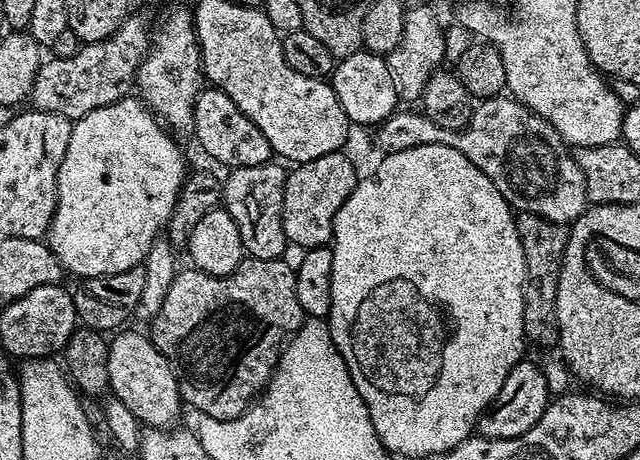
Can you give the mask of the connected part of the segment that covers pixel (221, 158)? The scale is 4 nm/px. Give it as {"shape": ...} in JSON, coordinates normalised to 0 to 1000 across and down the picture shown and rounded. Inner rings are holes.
{"shape":[[[331,187],[316,189],[308,209],[300,293],[308,296],[309,317],[352,370],[417,357],[430,339],[417,300],[411,300],[411,283],[405,283],[405,274],[398,274],[398,265],[392,265],[392,257],[386,257],[386,248],[348,204],[348,196]]]}

